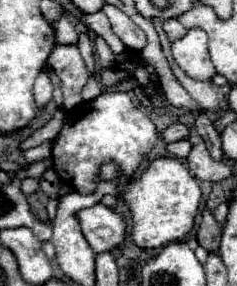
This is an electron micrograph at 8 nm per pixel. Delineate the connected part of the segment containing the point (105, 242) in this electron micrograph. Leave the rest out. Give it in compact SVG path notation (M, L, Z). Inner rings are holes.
M98 203L78 213L82 233L96 253L106 253L124 243L126 221L114 209Z

